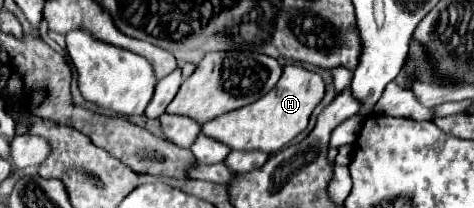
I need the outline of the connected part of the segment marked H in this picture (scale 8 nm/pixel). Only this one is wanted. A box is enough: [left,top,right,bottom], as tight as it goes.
[201,64,325,154]

